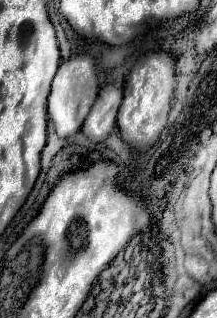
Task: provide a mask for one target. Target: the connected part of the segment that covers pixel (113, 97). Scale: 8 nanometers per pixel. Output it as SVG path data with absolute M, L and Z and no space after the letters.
M108 84L100 90L88 118L84 120L82 132L92 142L102 142L116 128L116 114L122 102L122 88Z

